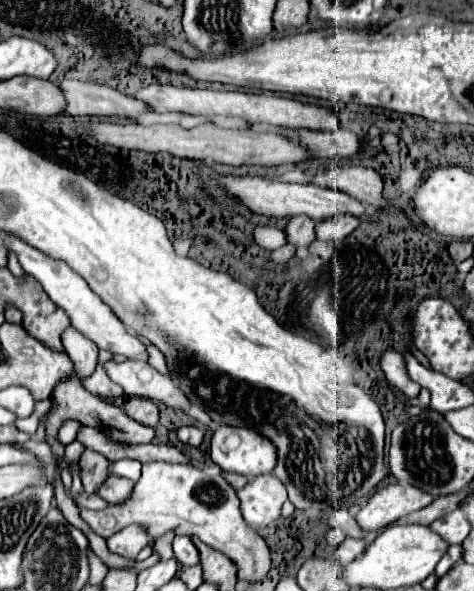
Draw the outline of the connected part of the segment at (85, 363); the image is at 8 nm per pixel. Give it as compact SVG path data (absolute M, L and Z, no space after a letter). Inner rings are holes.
M68 325L62 333L62 345L68 357L74 361L74 367L78 369L78 377L90 375L98 365L98 347L82 335L76 327Z

